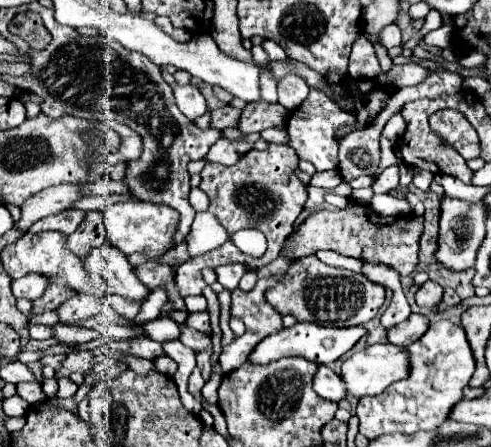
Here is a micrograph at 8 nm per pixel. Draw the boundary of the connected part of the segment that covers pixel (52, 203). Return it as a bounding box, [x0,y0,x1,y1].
[16,184,82,234]

